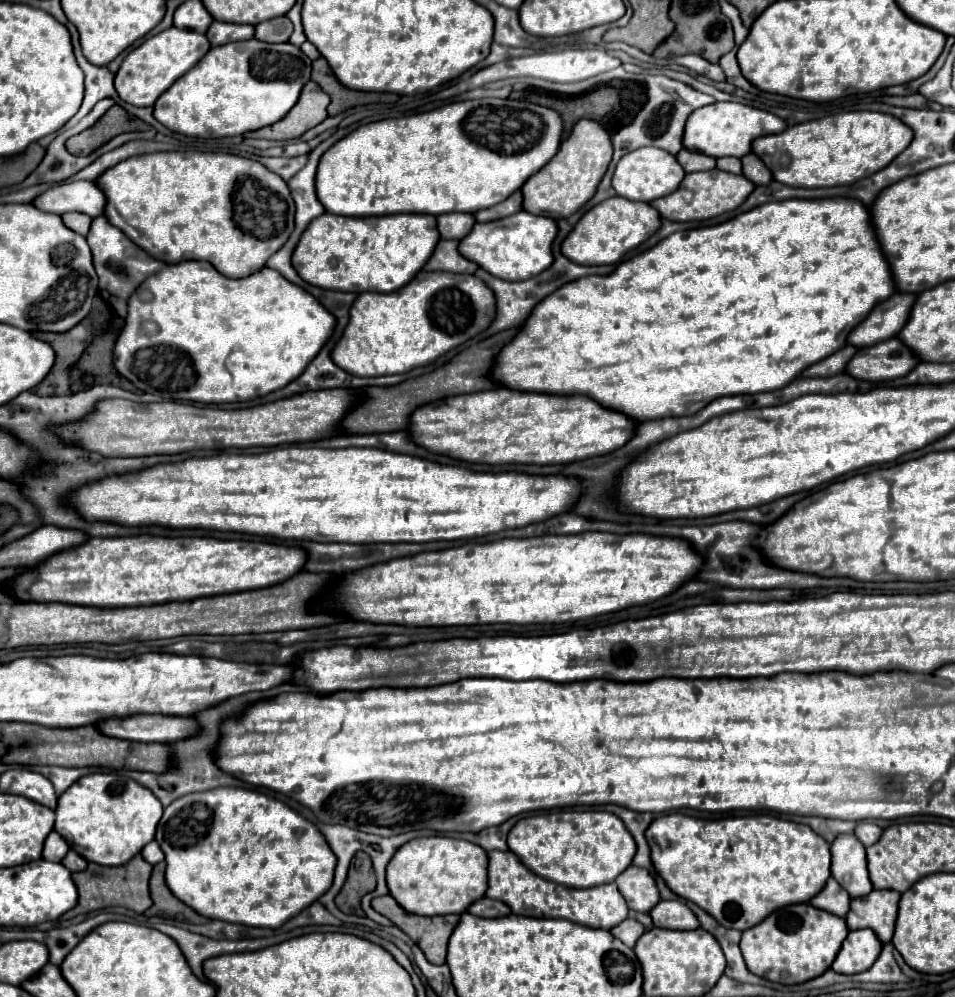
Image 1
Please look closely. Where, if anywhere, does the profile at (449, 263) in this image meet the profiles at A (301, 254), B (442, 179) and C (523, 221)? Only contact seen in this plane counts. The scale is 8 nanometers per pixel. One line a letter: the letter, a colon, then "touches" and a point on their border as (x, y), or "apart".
A: touches (431, 254)
B: apart
C: touches (466, 257)

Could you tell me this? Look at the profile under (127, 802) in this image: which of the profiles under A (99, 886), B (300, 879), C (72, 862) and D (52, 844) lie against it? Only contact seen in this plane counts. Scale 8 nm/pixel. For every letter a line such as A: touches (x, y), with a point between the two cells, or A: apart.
A: touches (115, 865)
B: touches (157, 823)
C: touches (79, 854)
D: touches (63, 838)

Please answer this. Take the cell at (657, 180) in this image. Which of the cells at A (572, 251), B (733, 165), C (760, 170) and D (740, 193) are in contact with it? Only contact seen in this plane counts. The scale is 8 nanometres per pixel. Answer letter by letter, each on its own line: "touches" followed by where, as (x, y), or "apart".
A: touches (632, 200)
B: apart
C: apart
D: touches (670, 192)

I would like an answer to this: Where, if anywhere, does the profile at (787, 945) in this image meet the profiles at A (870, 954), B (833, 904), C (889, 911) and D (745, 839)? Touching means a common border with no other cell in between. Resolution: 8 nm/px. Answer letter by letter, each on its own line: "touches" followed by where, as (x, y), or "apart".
A: touches (839, 949)
B: touches (826, 910)
C: touches (846, 924)
D: touches (775, 910)

